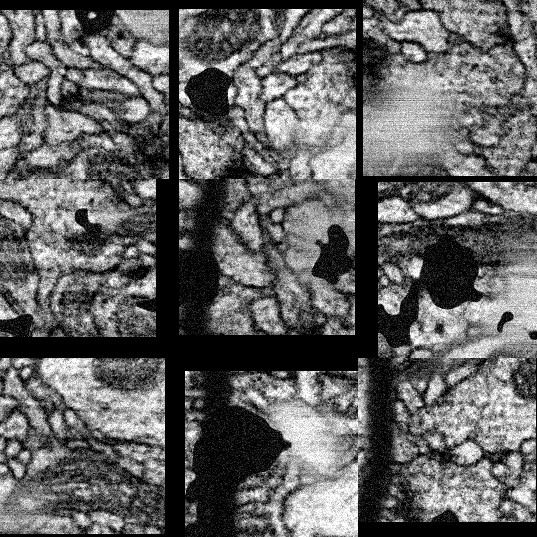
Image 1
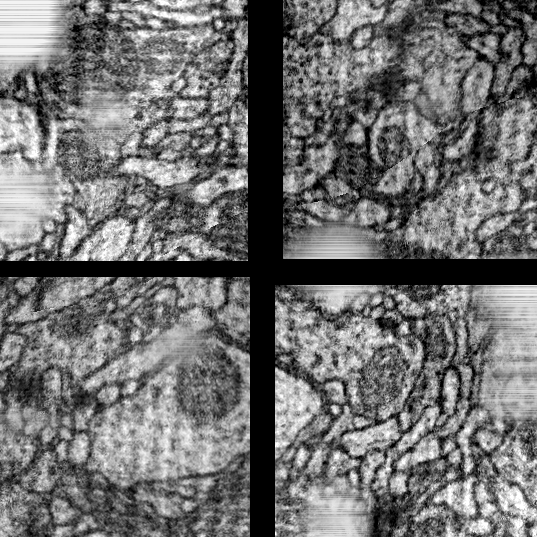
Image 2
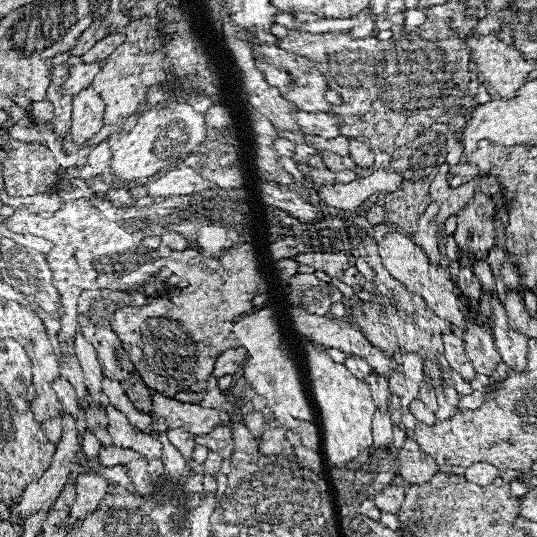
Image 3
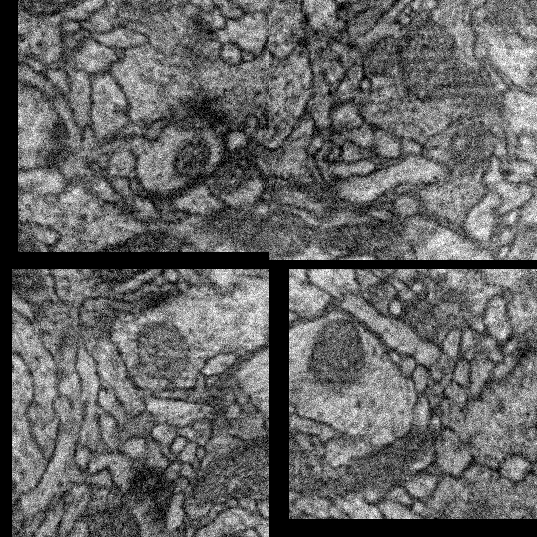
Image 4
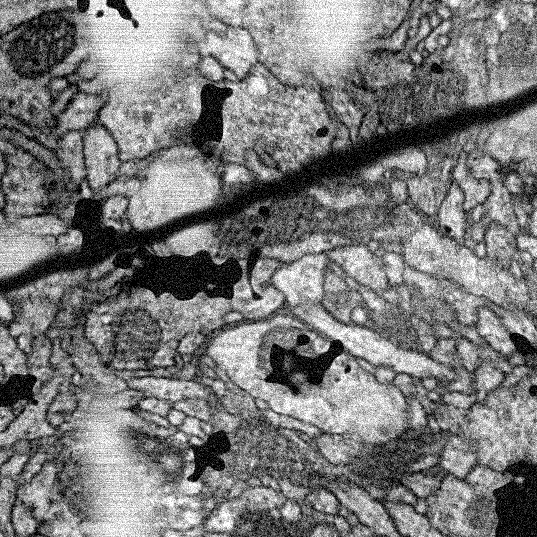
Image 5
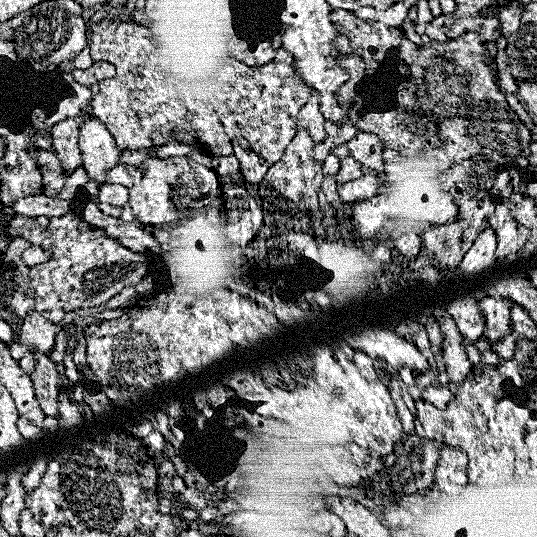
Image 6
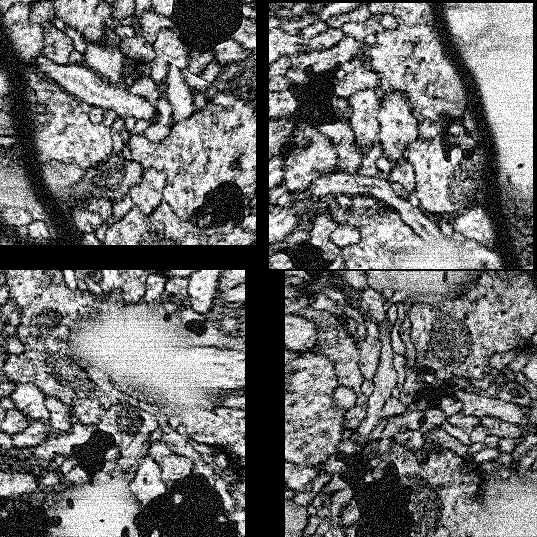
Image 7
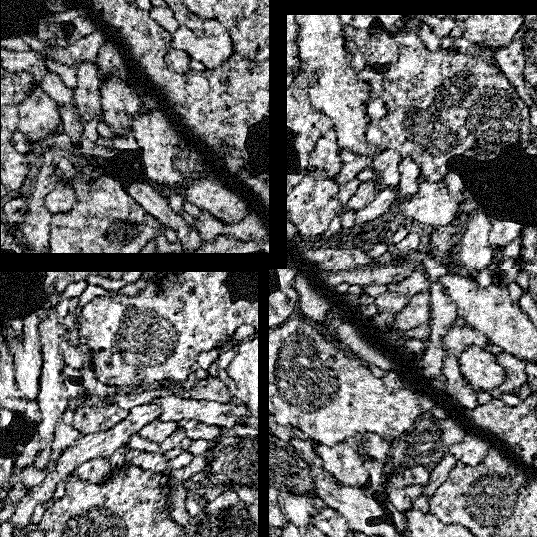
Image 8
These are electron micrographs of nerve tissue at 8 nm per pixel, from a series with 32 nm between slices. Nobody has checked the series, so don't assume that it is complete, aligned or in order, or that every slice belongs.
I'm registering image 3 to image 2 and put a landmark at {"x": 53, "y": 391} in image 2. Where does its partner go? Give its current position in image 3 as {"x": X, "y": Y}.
{"x": 409, "y": 378}

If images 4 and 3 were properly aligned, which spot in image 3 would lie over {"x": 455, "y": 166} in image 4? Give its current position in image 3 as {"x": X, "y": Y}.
{"x": 412, "y": 176}

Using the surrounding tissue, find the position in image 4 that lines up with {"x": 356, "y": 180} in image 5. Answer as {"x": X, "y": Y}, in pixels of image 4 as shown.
{"x": 345, "y": 202}

